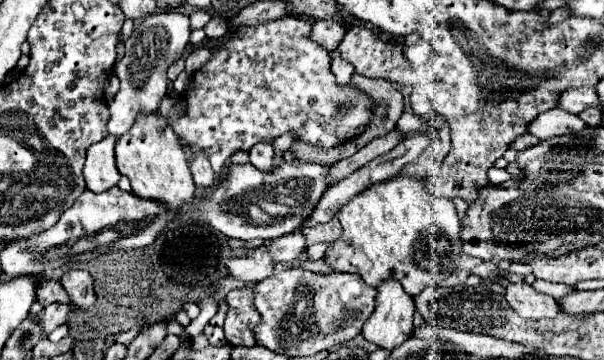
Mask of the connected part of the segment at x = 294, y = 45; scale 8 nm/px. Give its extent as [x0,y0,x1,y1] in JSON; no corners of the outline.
[168,16,370,176]

